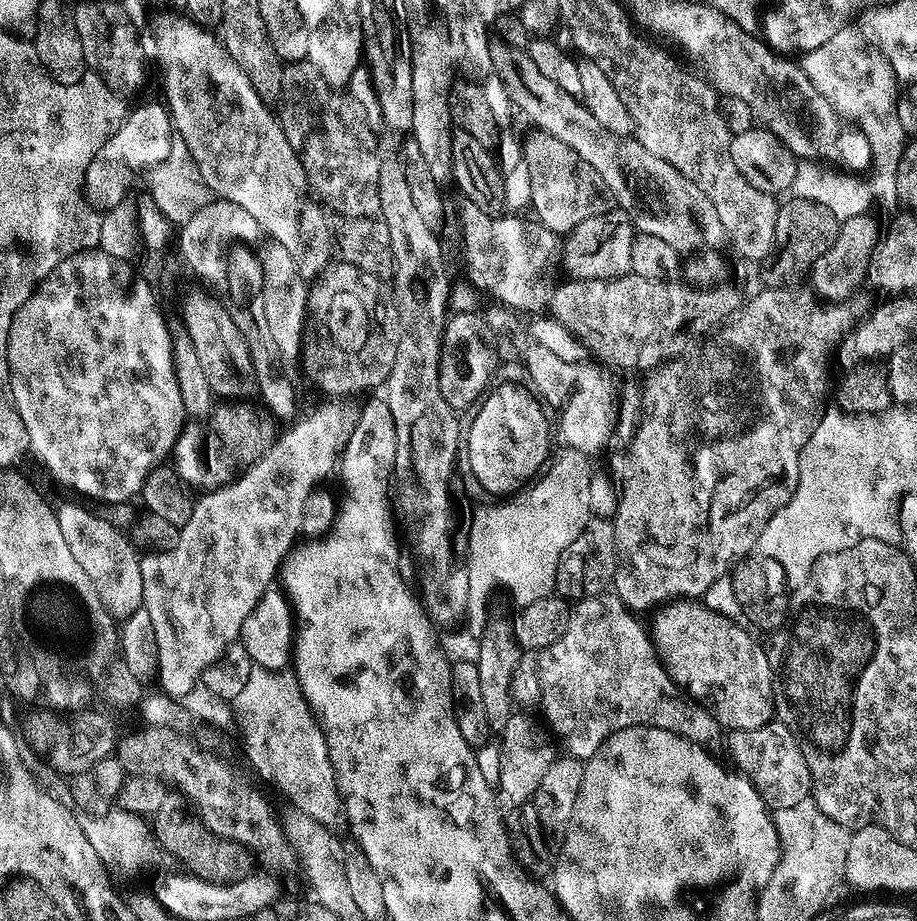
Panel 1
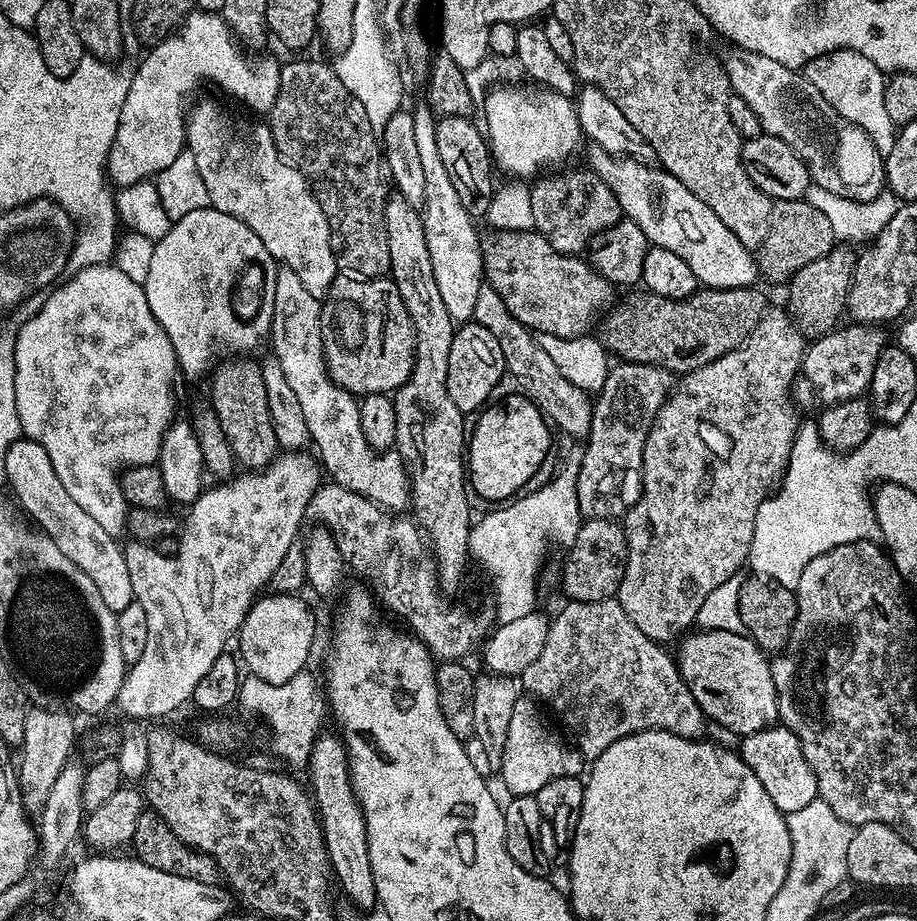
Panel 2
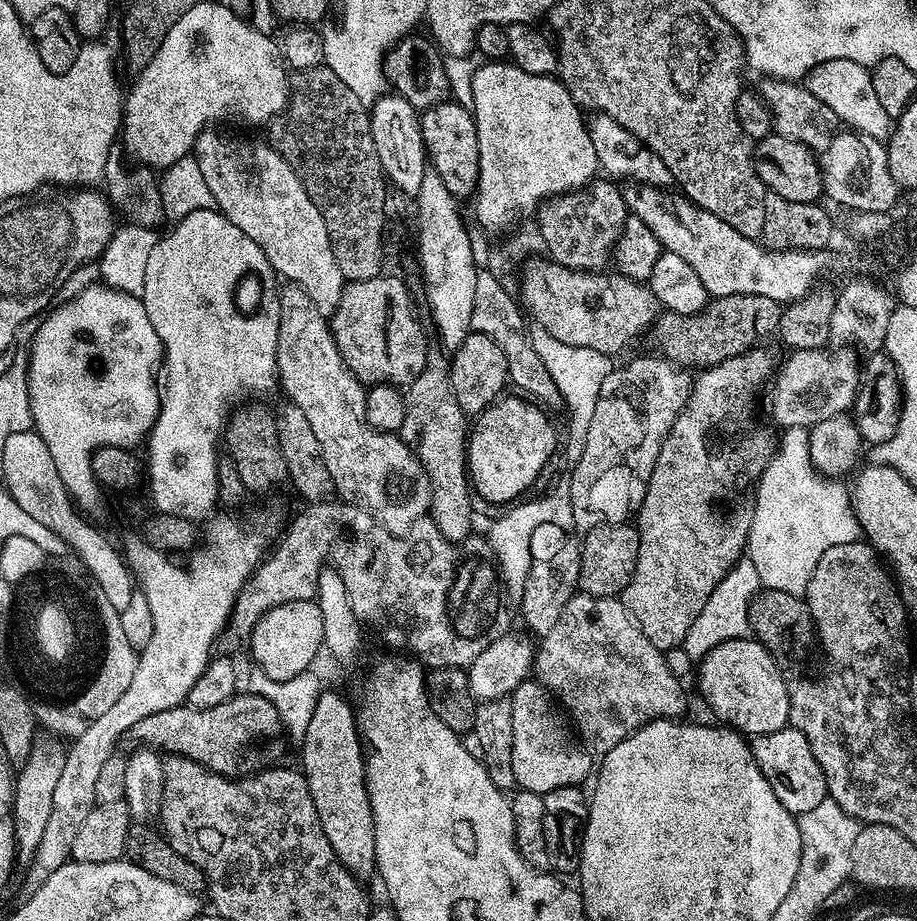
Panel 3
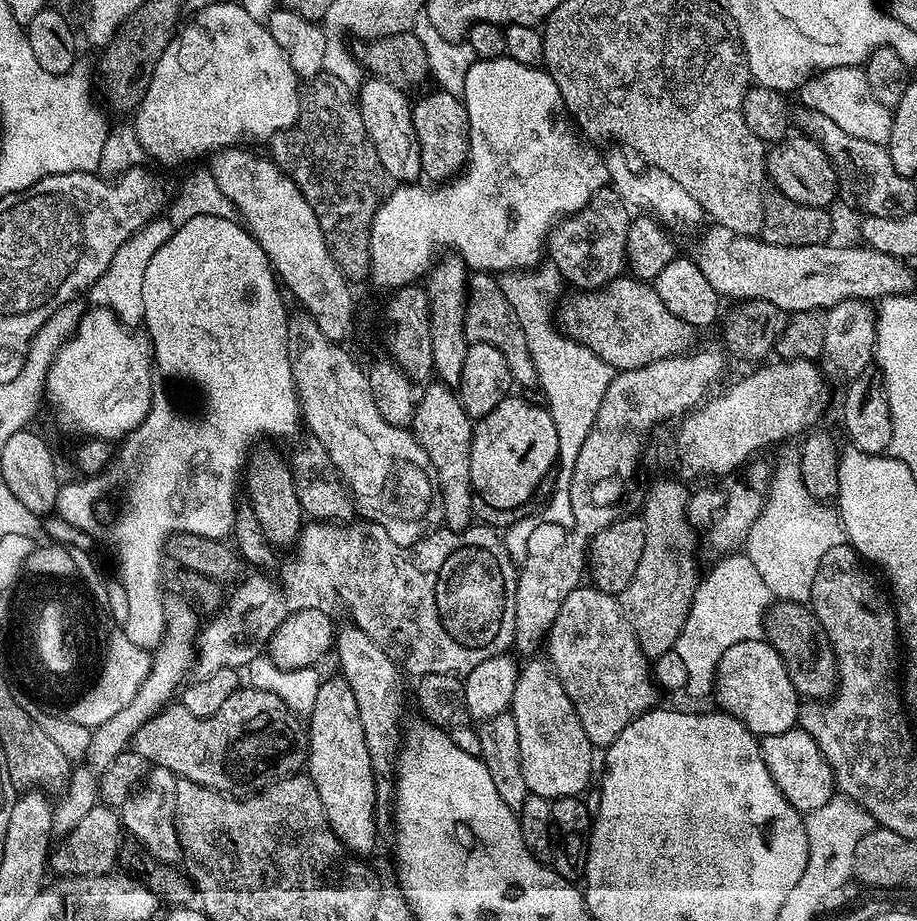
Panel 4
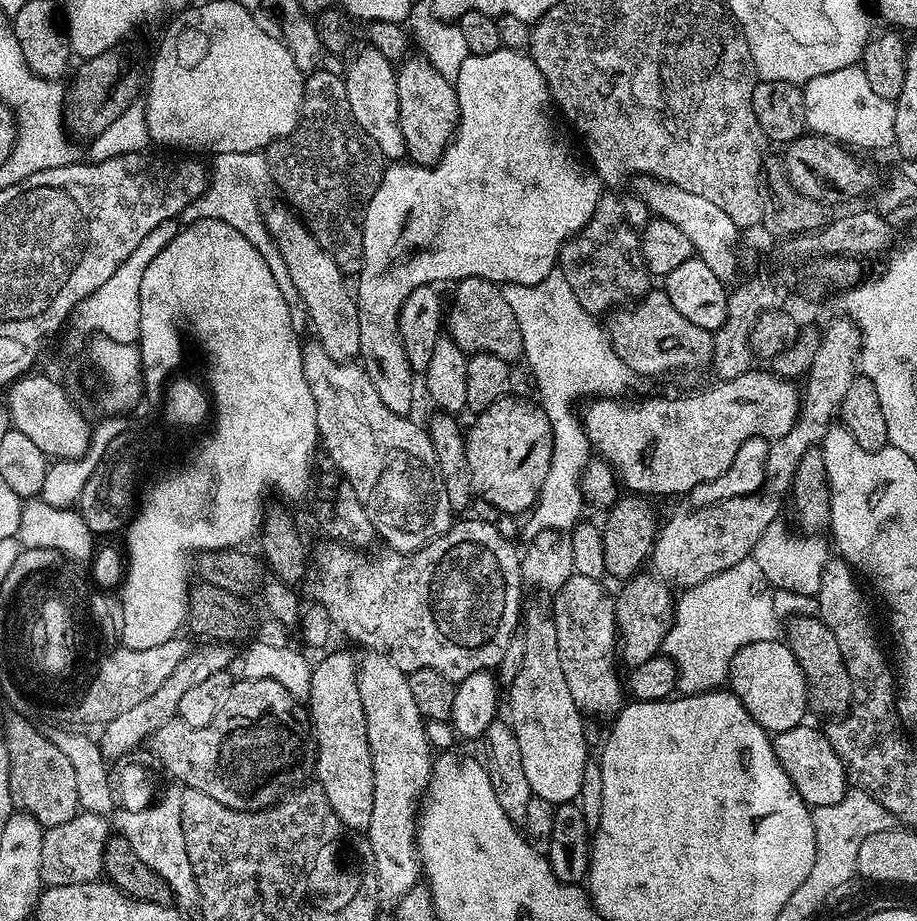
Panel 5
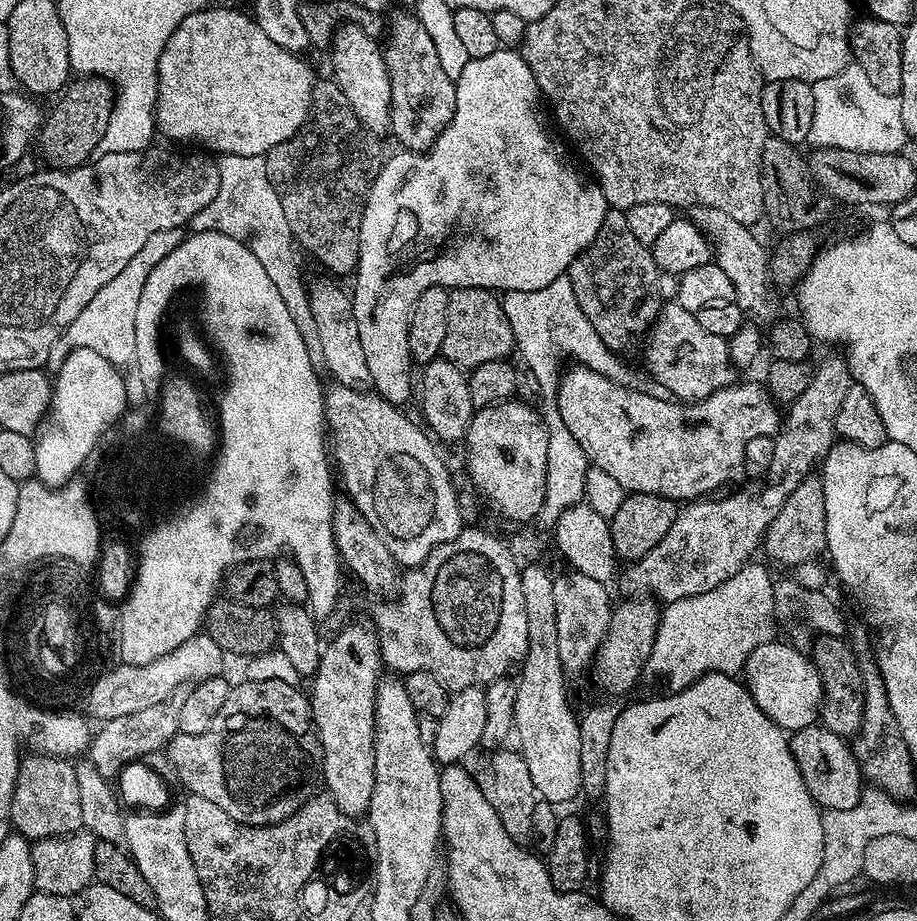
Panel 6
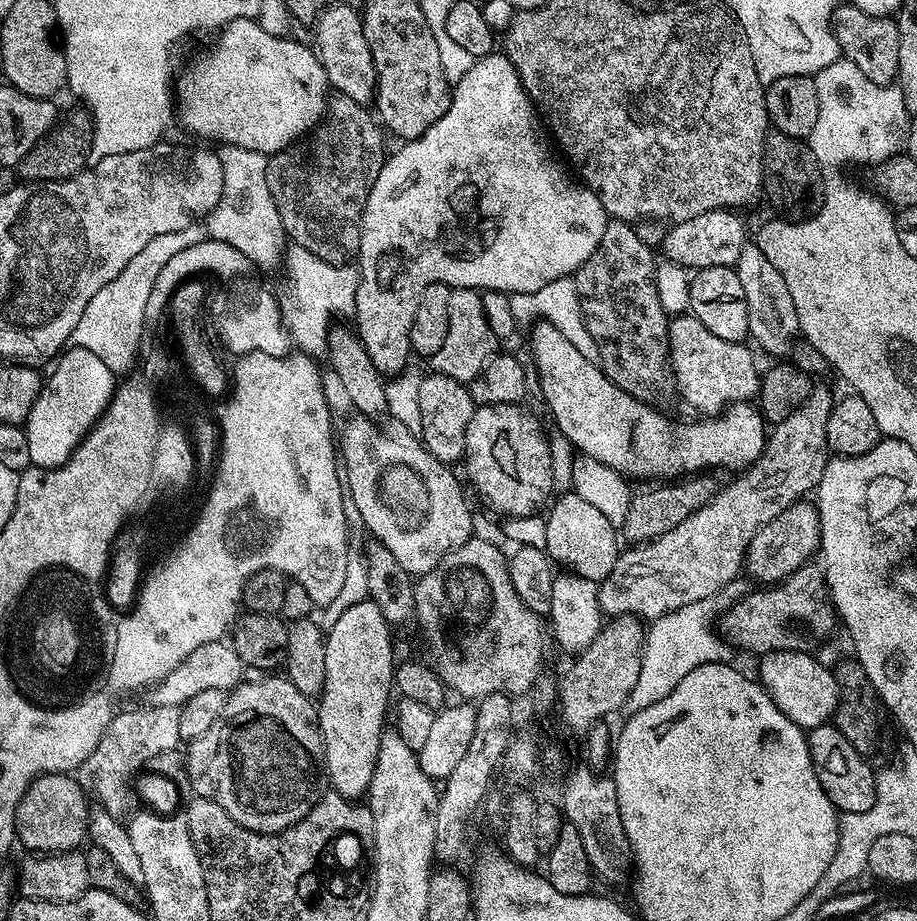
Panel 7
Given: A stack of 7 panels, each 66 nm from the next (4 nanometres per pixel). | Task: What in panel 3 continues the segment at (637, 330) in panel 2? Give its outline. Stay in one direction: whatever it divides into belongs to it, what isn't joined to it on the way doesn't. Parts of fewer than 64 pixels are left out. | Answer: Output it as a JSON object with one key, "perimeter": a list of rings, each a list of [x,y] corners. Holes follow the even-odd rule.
{"perimeter":[[[734,294],[709,299],[700,312],[689,316],[661,311],[650,329],[655,351],[670,363],[687,370],[703,370],[757,347],[779,326],[781,305],[758,294]]]}

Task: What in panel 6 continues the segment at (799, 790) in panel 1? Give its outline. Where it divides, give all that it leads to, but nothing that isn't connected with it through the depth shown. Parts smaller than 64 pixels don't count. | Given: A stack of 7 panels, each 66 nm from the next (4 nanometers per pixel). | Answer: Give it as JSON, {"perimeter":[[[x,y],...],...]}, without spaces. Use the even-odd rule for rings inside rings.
{"perimeter":[[[819,723],[811,724],[791,733],[790,743],[794,762],[798,762],[798,770],[802,774],[802,782],[806,790],[810,790],[812,800],[824,810],[850,810],[858,806],[862,791],[860,767],[854,758],[847,739],[834,734],[829,728]]]}

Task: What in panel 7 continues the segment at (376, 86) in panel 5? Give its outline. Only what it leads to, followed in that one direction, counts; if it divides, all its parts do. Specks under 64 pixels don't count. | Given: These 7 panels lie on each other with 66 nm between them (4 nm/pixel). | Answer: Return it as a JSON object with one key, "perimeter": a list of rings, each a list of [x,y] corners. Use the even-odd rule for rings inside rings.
{"perimeter":[[[331,4],[321,8],[316,18],[314,51],[322,62],[322,70],[326,70],[329,85],[339,95],[354,98],[354,102],[365,106],[371,105],[376,95],[376,71],[366,42],[363,15],[348,4]]]}

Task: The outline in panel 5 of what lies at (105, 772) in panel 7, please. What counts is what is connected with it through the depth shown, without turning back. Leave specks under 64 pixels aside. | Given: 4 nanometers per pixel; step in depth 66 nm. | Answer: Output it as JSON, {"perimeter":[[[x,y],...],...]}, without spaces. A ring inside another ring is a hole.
{"perimeter":[[[204,642],[201,644],[202,646],[197,650],[196,656],[194,652],[194,654],[190,654],[181,660],[178,667],[174,670],[174,674],[170,674],[170,678],[166,678],[166,682],[162,682],[162,686],[158,690],[154,690],[154,694],[150,694],[150,698],[146,698],[146,702],[126,710],[126,714],[118,714],[118,718],[114,718],[99,729],[98,743],[105,760],[115,762],[115,760],[121,759],[120,761],[123,761],[125,757],[137,751],[143,745],[140,744],[143,740],[144,743],[151,741],[152,736],[158,729],[167,720],[176,716],[178,702],[182,702],[182,697],[194,685],[206,678],[210,678],[210,674],[223,672],[233,667],[231,665],[231,650],[233,649],[227,643]]]}

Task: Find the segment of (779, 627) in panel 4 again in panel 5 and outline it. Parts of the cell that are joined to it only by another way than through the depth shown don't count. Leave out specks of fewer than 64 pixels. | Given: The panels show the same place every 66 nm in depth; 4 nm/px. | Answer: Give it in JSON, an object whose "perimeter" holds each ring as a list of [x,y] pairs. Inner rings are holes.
{"perimeter":[[[819,615],[796,616],[789,624],[787,621],[786,643],[808,683],[809,709],[820,716],[828,716],[827,718],[839,718],[849,712],[852,708],[854,681],[842,658],[842,650],[838,650],[838,638],[834,638]]]}

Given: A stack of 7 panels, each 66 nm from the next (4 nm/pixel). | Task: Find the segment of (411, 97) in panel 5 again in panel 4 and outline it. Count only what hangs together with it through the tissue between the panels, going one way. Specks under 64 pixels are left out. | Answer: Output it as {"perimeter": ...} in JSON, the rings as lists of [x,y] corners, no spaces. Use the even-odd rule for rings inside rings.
{"perimeter":[[[435,91],[412,104],[412,122],[418,138],[421,173],[429,176],[429,181],[447,182],[463,169],[468,158],[468,115],[457,93]]]}

